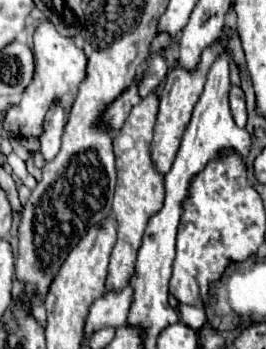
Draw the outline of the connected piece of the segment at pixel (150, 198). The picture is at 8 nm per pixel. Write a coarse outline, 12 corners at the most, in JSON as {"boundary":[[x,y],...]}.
{"boundary":[[159,98],[133,106],[113,134],[117,244],[107,290],[135,272],[147,222],[165,176],[149,150]]}

